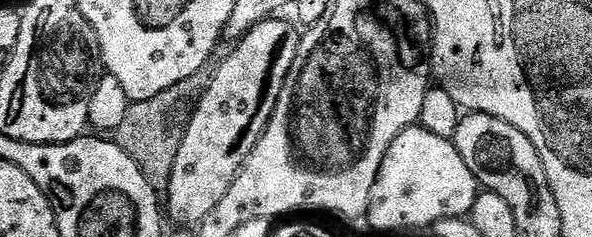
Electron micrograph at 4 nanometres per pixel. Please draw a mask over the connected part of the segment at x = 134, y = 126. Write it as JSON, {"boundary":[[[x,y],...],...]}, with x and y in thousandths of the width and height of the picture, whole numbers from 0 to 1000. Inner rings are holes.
{"boundary":[[[341,304],[296,354],[296,371],[282,371],[282,388],[269,388],[269,405],[255,405],[255,422],[220,430],[208,523],[201,523],[201,540],[188,570],[189,612],[208,624],[208,641],[215,641],[215,658],[235,692],[242,743],[248,743],[248,776],[255,776],[267,840],[284,840],[289,726],[299,654],[302,582],[297,561],[292,570],[292,494],[299,477],[313,489],[324,468],[343,405],[353,333],[355,316]]]}

